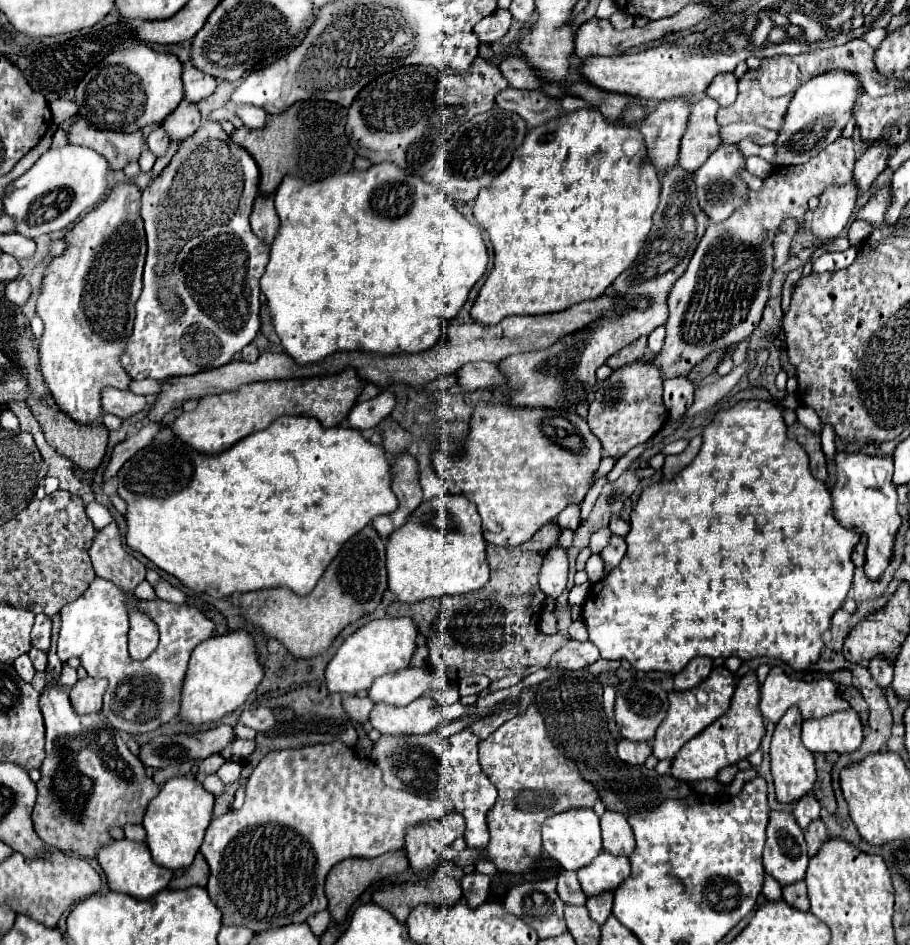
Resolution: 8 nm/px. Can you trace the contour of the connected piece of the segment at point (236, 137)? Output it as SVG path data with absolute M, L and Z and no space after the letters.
M298 101L280 115L268 115L262 129L240 127L232 131L232 141L242 145L248 153L254 155L260 167L260 191L274 193L284 175L292 173L304 181L324 179L330 173L344 173L352 169L356 157L346 131L346 109L330 101Z

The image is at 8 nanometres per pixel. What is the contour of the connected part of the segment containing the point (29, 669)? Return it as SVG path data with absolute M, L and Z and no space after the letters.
M28 653L26 655L20 655L16 661L14 661L14 669L16 669L16 673L24 679L24 681L32 681L32 677L34 677L34 667L32 667L32 661L30 661L30 657L28 657Z

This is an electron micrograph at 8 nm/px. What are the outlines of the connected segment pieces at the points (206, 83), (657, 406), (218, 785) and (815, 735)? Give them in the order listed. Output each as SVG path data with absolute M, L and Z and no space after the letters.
M184 65L182 81L184 81L184 93L186 93L188 101L192 101L192 103L198 103L204 97L208 97L210 93L214 93L214 89L218 85L218 81L212 75L202 73L200 69L196 69L192 65L190 67Z
M636 359L614 369L606 381L594 387L594 399L588 407L588 427L602 443L604 457L624 457L632 447L654 437L668 421L668 411L660 399L662 371L652 359Z
M216 773L210 775L210 777L206 777L206 779L202 781L202 785L204 785L206 791L210 791L210 793L214 793L214 795L218 795L220 791L224 791L224 783L220 781L220 777L218 777Z
M854 709L834 711L822 719L804 719L802 743L812 751L846 753L862 743L862 723Z

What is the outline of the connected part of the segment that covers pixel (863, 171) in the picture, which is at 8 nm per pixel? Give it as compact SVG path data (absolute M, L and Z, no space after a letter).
M880 139L870 143L870 147L858 157L854 167L854 183L858 183L860 191L866 191L872 181L886 169L890 153L892 145L886 139Z

